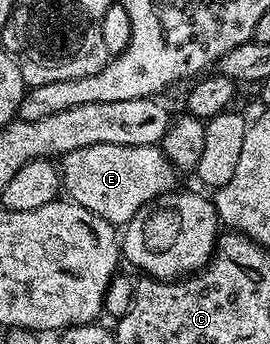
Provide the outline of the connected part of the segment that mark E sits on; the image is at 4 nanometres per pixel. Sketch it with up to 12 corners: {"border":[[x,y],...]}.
{"border":[[99,143],[64,154],[68,200],[128,225],[174,192],[156,145]]}

